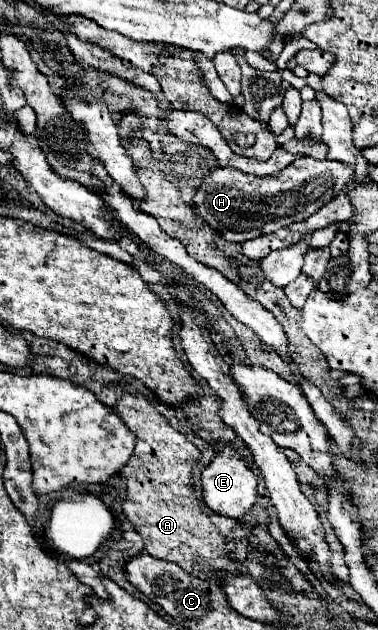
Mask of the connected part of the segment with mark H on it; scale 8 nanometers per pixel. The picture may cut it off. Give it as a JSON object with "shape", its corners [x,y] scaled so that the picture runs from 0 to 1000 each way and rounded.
{"shape":[[[823,248],[791,251],[775,260],[765,260],[754,270],[717,279],[664,279],[648,273],[627,273],[616,267],[574,267],[526,295],[511,324],[521,337],[537,343],[537,349],[558,356],[569,365],[579,365],[595,375],[595,381],[653,384],[664,378],[717,371],[738,362],[765,362],[780,352],[812,349],[823,340],[833,340],[844,330],[876,321],[881,311],[892,311],[907,302],[907,292],[918,292],[923,283],[929,283],[929,267],[907,267],[907,260],[886,260],[886,254],[833,254]]]}

